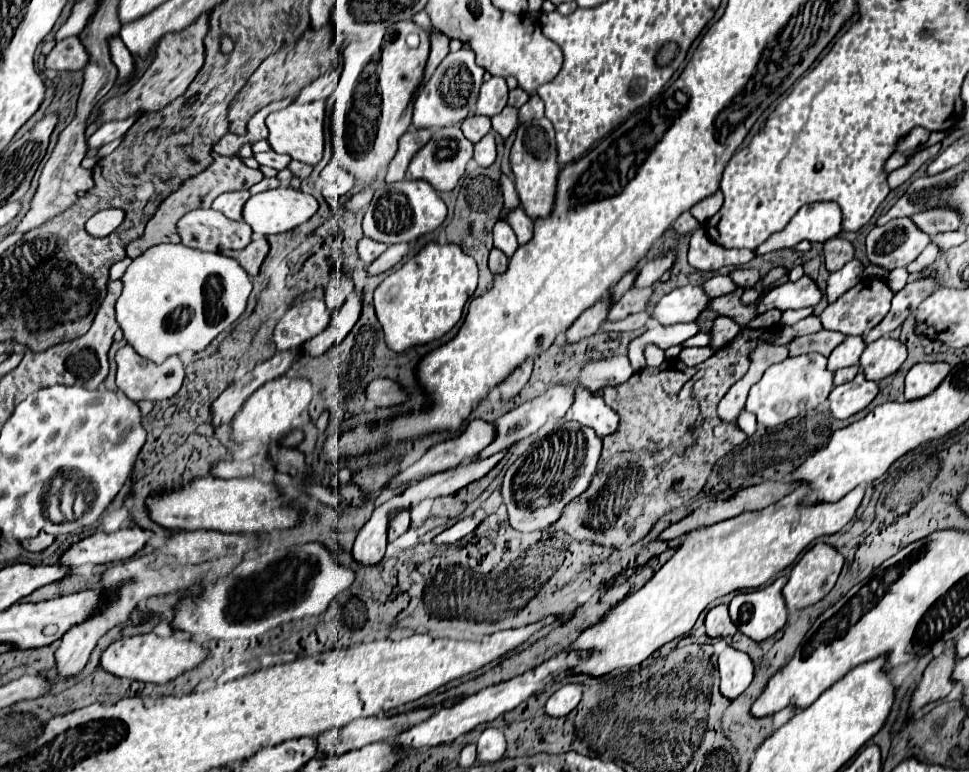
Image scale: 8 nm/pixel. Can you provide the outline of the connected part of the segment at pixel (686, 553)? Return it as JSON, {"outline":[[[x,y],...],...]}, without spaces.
{"outline":[[[801,487],[763,511],[739,515],[739,519],[729,519],[715,527],[689,533],[645,587],[621,599],[599,623],[587,627],[569,647],[565,647],[565,651],[591,653],[589,659],[571,669],[571,675],[603,677],[615,669],[639,665],[665,643],[689,633],[711,601],[733,591],[765,585],[779,571],[793,565],[809,543],[841,531],[861,505],[863,491],[863,487],[857,487],[837,503],[799,507],[799,499],[803,499]]]}

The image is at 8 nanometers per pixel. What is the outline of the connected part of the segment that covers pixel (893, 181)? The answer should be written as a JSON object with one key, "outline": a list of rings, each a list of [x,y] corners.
{"outline":[[[937,143],[937,145],[933,145],[933,147],[929,147],[929,149],[925,149],[925,151],[919,151],[905,167],[901,167],[901,169],[897,169],[897,171],[893,171],[893,173],[889,173],[889,187],[891,189],[895,189],[895,187],[899,187],[899,185],[903,185],[925,161],[929,161],[929,159],[933,159],[937,153],[939,153],[939,149],[941,149],[941,143]]]}

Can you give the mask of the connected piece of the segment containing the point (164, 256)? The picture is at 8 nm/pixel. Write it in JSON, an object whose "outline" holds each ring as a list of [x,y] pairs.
{"outline":[[[155,245],[143,255],[133,259],[127,267],[123,281],[123,293],[117,299],[117,323],[125,335],[125,341],[145,359],[163,363],[171,355],[183,351],[203,351],[219,333],[231,327],[245,311],[251,293],[249,275],[243,271],[237,259],[223,257],[221,253],[203,253],[185,245]]]}

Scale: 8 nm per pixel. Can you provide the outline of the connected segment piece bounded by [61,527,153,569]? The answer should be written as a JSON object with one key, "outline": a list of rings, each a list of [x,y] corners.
{"outline":[[[131,527],[131,529],[119,529],[115,533],[95,533],[79,543],[75,543],[63,557],[61,565],[65,567],[79,567],[85,563],[117,563],[131,559],[135,553],[139,553],[149,539],[153,537],[151,531]]]}

